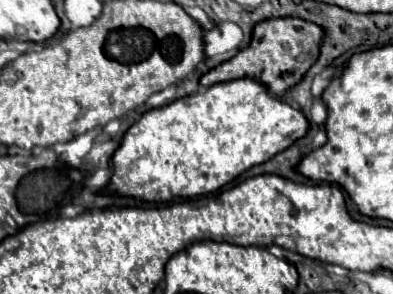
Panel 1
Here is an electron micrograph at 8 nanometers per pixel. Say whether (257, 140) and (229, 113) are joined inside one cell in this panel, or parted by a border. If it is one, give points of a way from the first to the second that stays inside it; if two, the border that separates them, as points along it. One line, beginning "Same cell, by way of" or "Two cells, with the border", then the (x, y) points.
Same cell, by way of (257, 139), (246, 124)

